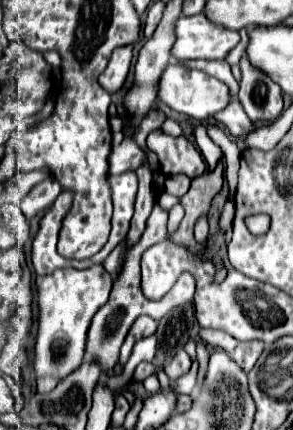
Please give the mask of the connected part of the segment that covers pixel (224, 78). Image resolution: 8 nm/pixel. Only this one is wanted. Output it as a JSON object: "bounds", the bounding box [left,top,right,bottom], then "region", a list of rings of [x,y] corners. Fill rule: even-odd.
{"bounds":[184,60,238,98],"region":[[[192,60],[192,62],[184,62],[184,66],[188,68],[196,68],[206,72],[208,76],[218,78],[220,82],[224,82],[230,88],[230,96],[236,98],[238,96],[238,82],[230,72],[230,64],[226,60]]]}

